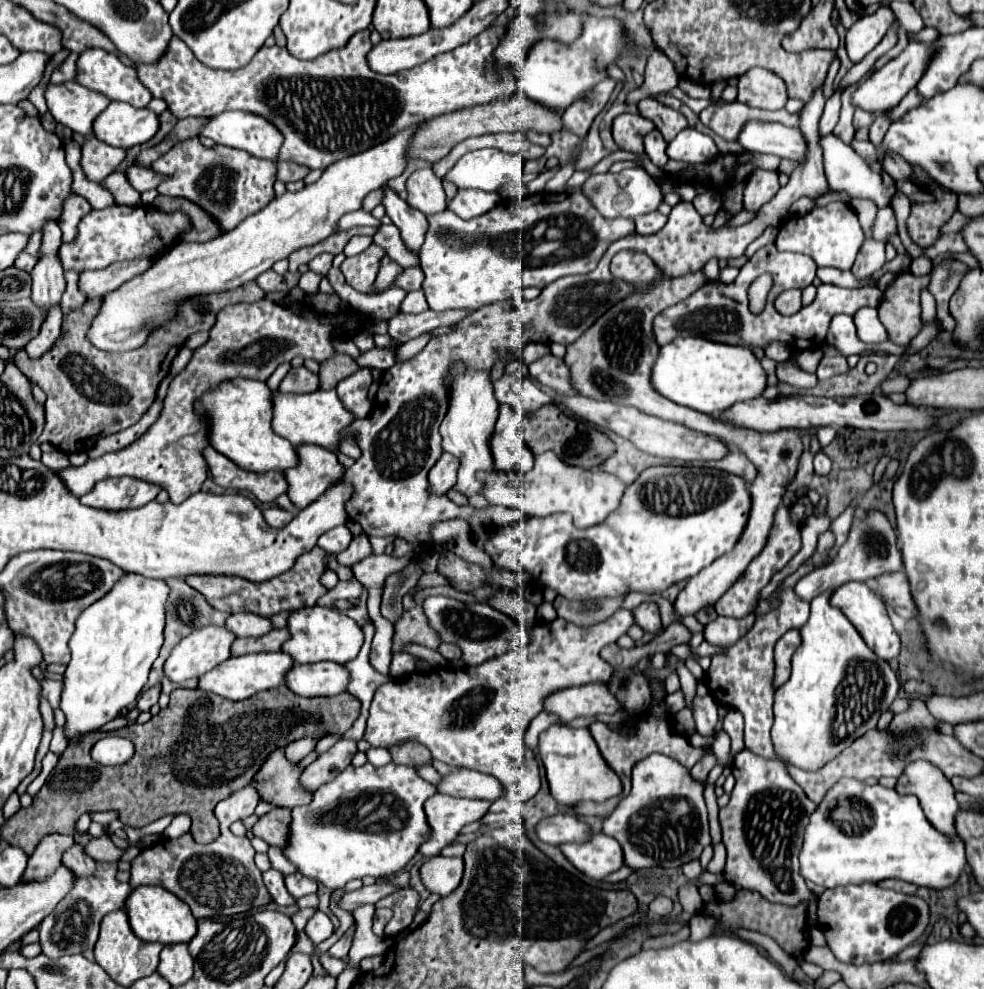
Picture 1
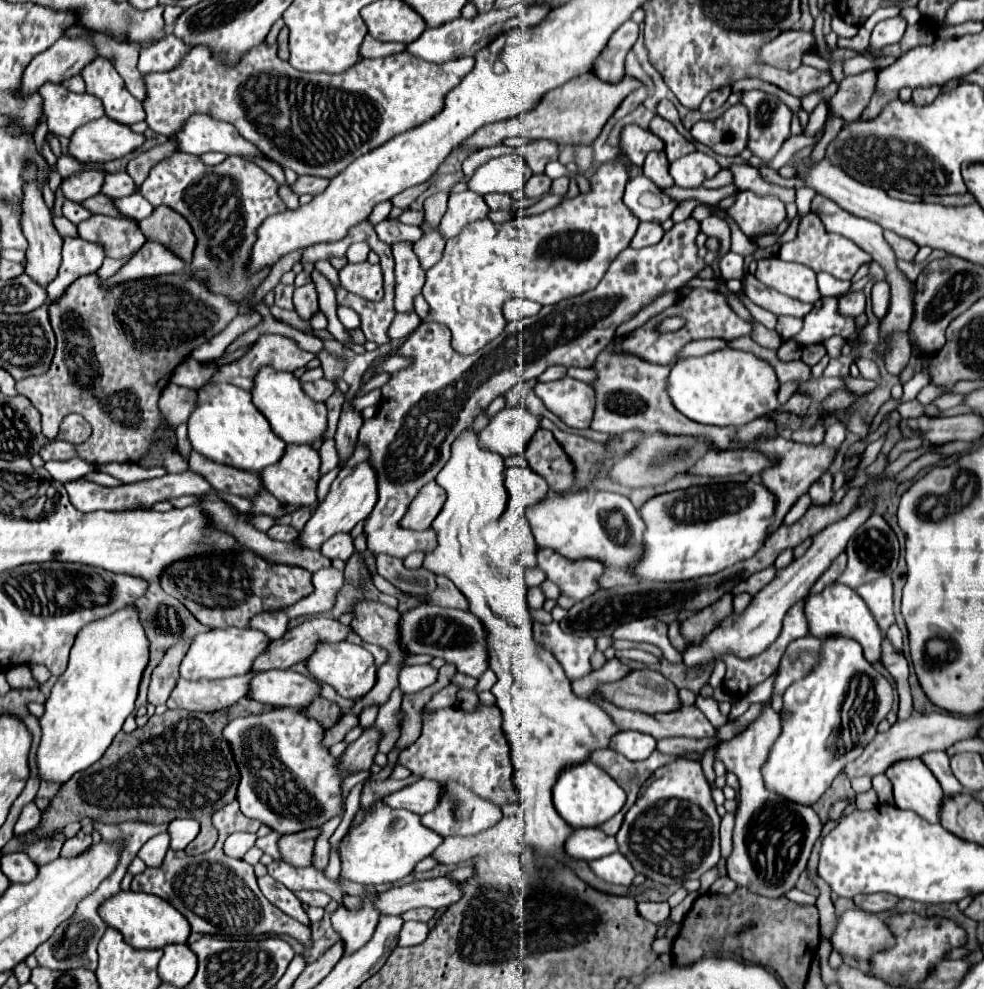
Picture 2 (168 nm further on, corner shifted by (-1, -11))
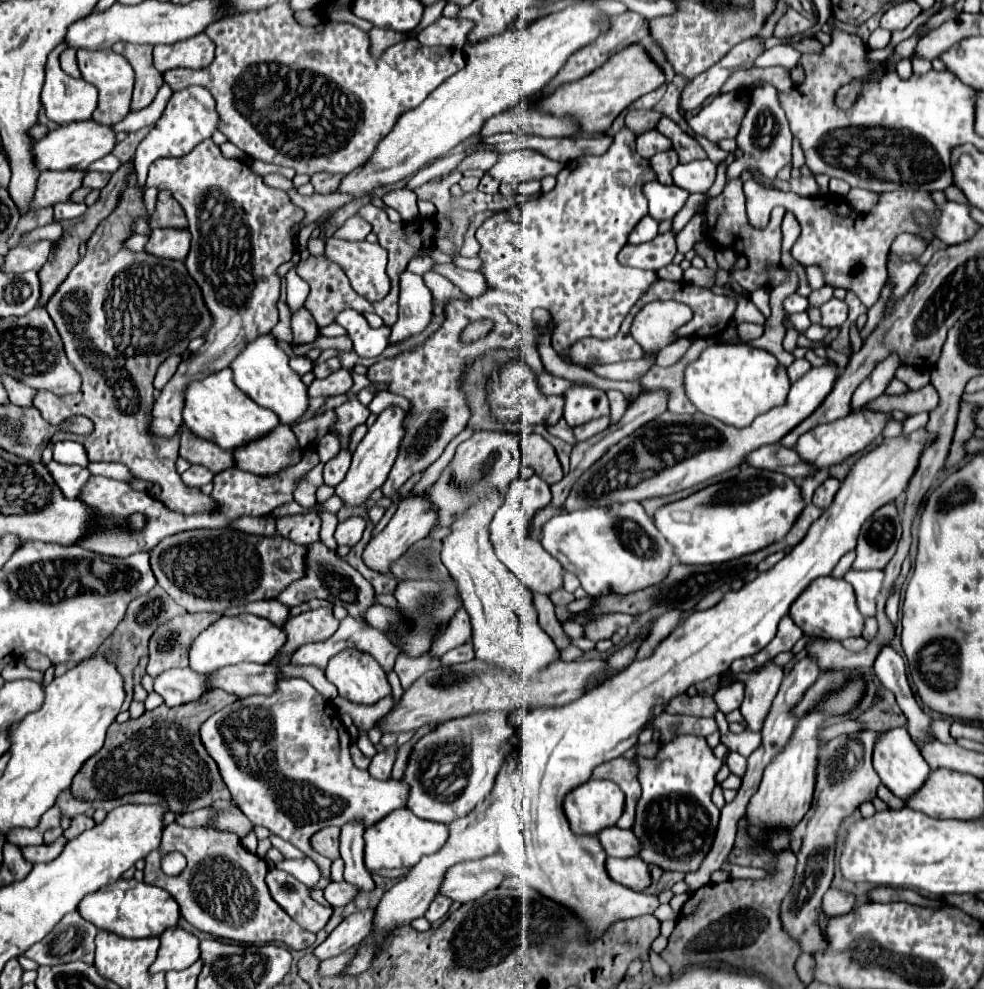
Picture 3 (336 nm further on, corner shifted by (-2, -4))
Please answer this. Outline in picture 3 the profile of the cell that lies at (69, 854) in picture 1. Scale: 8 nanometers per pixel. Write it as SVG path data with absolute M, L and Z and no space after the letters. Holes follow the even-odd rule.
M76 815L76 817L72 819L70 829L68 829L68 831L64 831L64 835L66 835L68 839L74 839L74 837L78 837L80 833L84 833L86 829L94 827L94 825L96 825L96 823L94 823L94 819L92 819L92 817L88 817L88 815Z

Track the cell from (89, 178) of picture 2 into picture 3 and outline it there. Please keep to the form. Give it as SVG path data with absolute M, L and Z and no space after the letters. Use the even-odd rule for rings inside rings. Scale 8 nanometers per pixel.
M74 169L42 171L36 181L36 191L28 209L38 211L44 207L54 207L56 203L68 201L70 193L82 185L82 177L84 173Z

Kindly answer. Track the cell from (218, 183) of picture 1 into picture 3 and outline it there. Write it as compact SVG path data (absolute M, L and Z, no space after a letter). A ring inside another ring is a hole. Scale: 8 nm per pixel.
M212 139L200 141L184 157L156 159L150 165L146 187L158 187L160 191L168 189L186 211L188 229L192 233L186 267L202 289L204 303L214 317L210 331L204 335L206 343L202 349L178 365L174 377L154 401L148 433L170 439L182 425L180 411L186 385L228 367L248 341L270 333L278 323L278 267L296 253L294 227L302 223L306 213L292 205L284 191L264 185L262 177L244 161L226 159ZM198 359L202 359L202 363Z

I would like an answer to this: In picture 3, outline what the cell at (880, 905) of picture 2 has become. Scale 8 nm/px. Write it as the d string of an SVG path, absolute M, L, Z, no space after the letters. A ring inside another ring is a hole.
M828 889L822 897L822 911L828 917L836 917L836 915L844 915L848 913L852 907L856 905L854 895L840 891L840 889Z

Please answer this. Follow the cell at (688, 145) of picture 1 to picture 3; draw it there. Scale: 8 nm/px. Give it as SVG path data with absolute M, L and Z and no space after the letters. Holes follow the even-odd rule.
M710 159L690 161L686 165L678 165L672 171L674 185L686 189L688 193L706 193L716 179L716 165Z

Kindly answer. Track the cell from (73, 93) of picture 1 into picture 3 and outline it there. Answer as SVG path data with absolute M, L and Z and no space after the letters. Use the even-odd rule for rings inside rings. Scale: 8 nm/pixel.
M54 55L54 59L48 57L46 81L44 81L44 87L42 87L42 107L44 107L46 117L50 121L54 121L58 125L66 125L66 123L74 123L74 121L88 121L92 117L94 109L96 109L96 101L98 101L98 93L96 93L94 85L66 75L60 69L58 55Z

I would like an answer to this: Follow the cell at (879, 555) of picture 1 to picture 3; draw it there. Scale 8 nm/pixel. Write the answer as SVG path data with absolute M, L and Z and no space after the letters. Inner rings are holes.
M888 503L870 515L870 519L862 525L852 569L884 569L896 553L900 535L902 525L896 503Z

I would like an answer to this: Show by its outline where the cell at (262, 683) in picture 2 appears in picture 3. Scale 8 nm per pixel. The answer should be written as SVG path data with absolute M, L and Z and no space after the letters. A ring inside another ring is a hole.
M236 663L224 669L216 669L206 675L210 689L222 689L236 697L270 695L280 679L278 669L258 663Z

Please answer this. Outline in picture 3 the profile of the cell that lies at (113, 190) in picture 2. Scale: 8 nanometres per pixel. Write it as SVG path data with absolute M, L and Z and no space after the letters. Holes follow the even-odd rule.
M86 171L82 185L90 187L90 189L104 189L106 183L110 181L108 173L96 173L96 171Z

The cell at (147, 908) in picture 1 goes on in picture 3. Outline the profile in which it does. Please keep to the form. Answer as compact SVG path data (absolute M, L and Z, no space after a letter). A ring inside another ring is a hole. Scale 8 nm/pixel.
M120 879L112 885L98 889L96 893L86 895L78 903L78 913L86 921L94 923L98 929L104 929L122 937L132 937L132 939L158 937L168 927L176 927L180 917L178 905L170 897L170 893L166 893L164 889L152 887L148 883L138 883L136 879Z

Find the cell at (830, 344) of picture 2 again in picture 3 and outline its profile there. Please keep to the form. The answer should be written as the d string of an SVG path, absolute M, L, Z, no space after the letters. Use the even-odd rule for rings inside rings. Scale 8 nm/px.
M810 325L808 329L804 329L800 335L804 335L808 341L822 341L824 337L826 337L826 333L828 333L828 329L824 329L824 327L820 327L820 325Z

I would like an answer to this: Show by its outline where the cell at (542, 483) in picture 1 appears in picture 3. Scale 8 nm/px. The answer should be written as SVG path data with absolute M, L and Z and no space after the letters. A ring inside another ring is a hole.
M630 501L626 505L612 505L610 509L584 509L584 511L556 515L542 529L542 547L552 557L556 557L566 571L574 573L580 579L582 589L590 597L612 595L612 593L628 595L658 585L658 581L662 581L668 575L670 567L676 561L674 547L666 541L666 537L660 535L654 521L646 515L644 507L636 501Z

